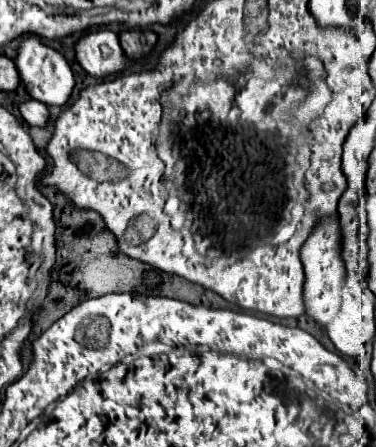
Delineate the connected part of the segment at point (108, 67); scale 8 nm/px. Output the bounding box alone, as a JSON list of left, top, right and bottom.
[76,30,126,78]

